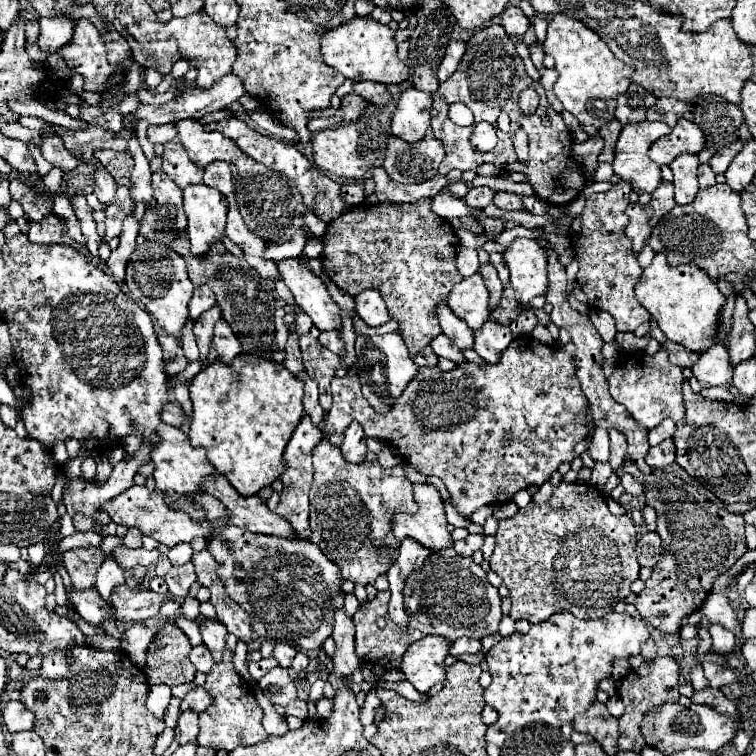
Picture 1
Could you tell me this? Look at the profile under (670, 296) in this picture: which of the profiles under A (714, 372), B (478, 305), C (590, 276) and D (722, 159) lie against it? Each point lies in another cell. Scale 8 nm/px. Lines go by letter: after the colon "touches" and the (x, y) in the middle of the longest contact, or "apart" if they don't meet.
A: touches (709, 347)
B: apart
C: touches (636, 296)
D: apart

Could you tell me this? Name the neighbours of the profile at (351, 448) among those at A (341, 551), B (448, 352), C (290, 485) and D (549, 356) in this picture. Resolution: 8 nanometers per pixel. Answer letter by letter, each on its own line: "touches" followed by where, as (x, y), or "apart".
A: touches (349, 461)
B: apart
C: apart
D: touches (360, 425)

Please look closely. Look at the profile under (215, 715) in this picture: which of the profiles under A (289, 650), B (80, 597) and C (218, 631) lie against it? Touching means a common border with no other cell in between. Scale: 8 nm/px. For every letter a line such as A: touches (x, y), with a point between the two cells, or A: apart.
A: apart
B: apart
C: touches (222, 656)

